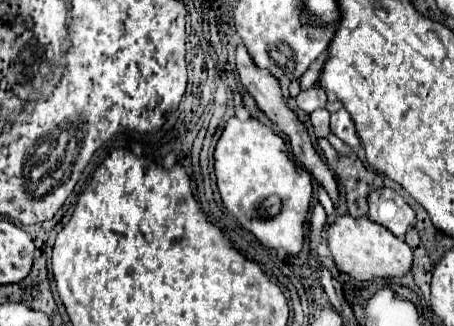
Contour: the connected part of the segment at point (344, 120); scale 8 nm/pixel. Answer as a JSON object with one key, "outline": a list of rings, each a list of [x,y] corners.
{"outline":[[[345,108],[331,114],[331,132],[351,148],[359,146],[359,136],[357,136],[355,124],[353,124],[353,120]]]}

